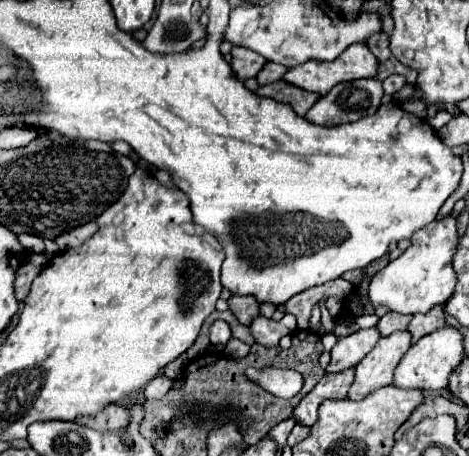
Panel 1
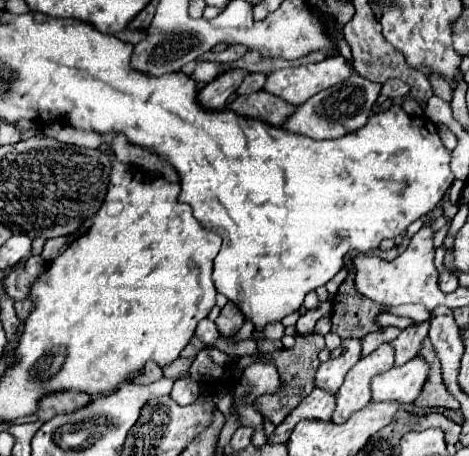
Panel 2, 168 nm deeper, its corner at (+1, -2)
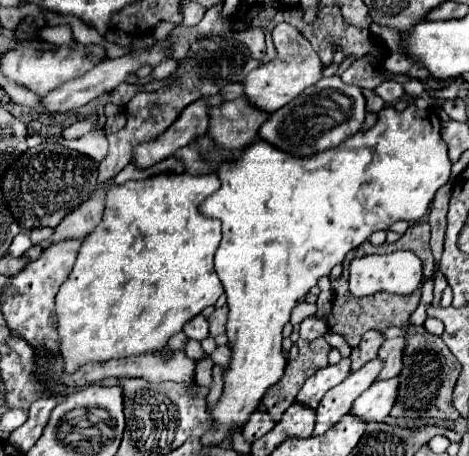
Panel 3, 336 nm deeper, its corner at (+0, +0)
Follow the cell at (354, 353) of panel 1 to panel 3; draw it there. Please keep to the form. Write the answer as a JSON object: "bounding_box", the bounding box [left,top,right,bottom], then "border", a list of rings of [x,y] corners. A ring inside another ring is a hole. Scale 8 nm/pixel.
{"bounding_box":[295,359,351,409],"border":[[[341,359],[337,365],[329,365],[329,367],[321,369],[321,371],[317,371],[315,375],[311,375],[305,381],[305,385],[301,387],[301,391],[299,391],[299,395],[297,395],[295,401],[299,405],[305,405],[305,407],[315,409],[319,405],[321,397],[329,389],[333,389],[335,385],[339,385],[351,373],[349,363],[351,363],[351,359]]]}

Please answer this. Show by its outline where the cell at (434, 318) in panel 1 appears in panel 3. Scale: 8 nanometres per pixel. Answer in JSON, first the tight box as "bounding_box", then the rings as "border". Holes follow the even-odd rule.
{"bounding_box":[377,337,405,381],"border":[[[397,337],[397,339],[387,339],[381,349],[379,349],[379,359],[385,363],[381,373],[377,375],[377,381],[381,379],[391,379],[391,377],[397,377],[399,371],[401,371],[401,351],[403,351],[403,345],[405,345],[405,339],[403,337]]]}

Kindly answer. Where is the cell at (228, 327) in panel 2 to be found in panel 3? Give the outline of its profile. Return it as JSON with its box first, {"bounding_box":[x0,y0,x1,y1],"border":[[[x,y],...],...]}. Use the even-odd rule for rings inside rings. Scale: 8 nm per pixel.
{"bounding_box":[207,307,227,345],"border":[[[227,307],[215,309],[207,321],[209,321],[209,335],[215,339],[215,343],[217,343],[217,345],[225,345],[225,343],[227,343],[227,335],[225,335]]]}

